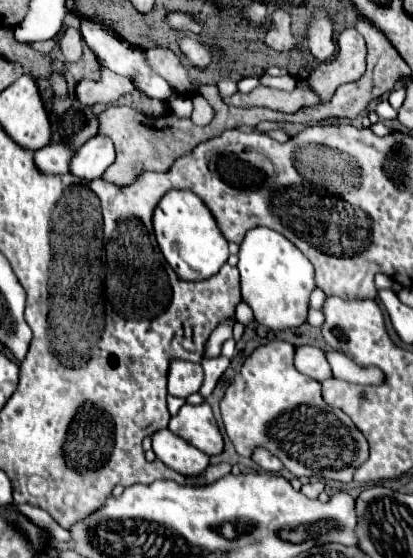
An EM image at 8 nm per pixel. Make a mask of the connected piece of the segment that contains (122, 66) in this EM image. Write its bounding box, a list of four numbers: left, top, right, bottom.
[81,20,173,102]

